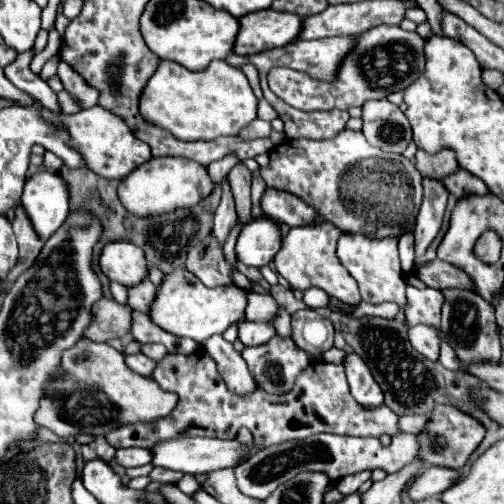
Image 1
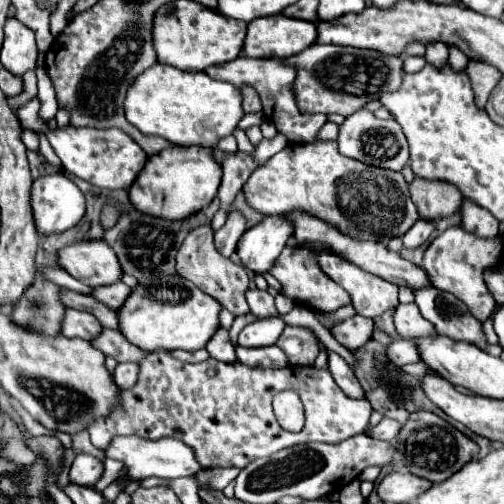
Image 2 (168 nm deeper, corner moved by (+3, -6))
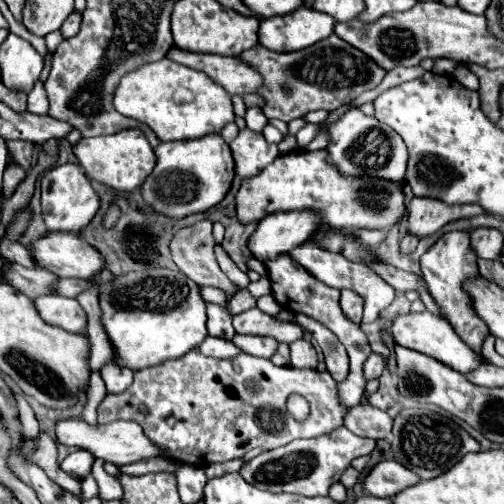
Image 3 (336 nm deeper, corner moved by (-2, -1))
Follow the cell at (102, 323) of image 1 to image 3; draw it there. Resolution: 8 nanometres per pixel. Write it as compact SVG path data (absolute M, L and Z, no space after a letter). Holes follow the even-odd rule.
M44 295L36 297L32 303L36 311L40 311L40 317L50 325L58 325L72 333L80 333L86 327L86 313L76 299L60 295Z

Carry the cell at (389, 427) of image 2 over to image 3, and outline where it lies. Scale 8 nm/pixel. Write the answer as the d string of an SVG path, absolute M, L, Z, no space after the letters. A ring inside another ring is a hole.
M358 403L356 407L348 409L344 417L344 427L360 437L384 439L392 431L392 419L370 403Z

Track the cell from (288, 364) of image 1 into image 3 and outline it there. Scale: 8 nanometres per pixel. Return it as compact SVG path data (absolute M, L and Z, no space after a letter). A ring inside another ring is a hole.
M236 335L232 339L236 347L240 347L244 353L256 355L256 357L266 357L270 359L276 353L278 341L272 337L260 337L260 335Z

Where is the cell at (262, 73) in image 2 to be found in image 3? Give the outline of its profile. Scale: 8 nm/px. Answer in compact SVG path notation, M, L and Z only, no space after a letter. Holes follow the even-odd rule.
M172 47L166 55L168 59L186 65L190 69L206 73L214 83L222 85L230 95L256 93L262 85L260 73L236 57L210 55L210 53L188 53Z

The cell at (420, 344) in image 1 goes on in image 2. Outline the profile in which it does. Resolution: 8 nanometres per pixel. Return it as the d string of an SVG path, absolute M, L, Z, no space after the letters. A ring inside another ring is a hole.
M397 340L397 342L389 344L387 356L389 356L389 360L395 362L397 366L421 362L419 352L417 352L417 346L415 346L415 342L411 342L411 340Z

